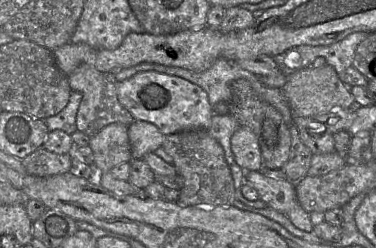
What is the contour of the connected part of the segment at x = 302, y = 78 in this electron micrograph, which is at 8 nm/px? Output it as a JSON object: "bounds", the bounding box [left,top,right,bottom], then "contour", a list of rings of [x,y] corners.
{"bounds":[282,64,356,117],"contour":[[[327,64],[319,68],[306,67],[288,75],[282,92],[292,113],[297,116],[315,117],[337,108],[356,107],[350,88],[343,83],[336,70]]]}

